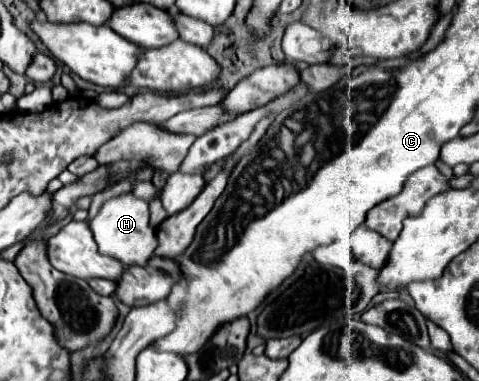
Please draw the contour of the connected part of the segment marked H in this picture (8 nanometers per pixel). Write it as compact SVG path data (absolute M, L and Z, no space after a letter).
M121 194L107 200L101 212L93 220L89 220L89 226L95 234L99 252L117 258L125 266L147 264L155 248L159 246L159 242L155 240L155 230L149 226L149 204L135 194Z

